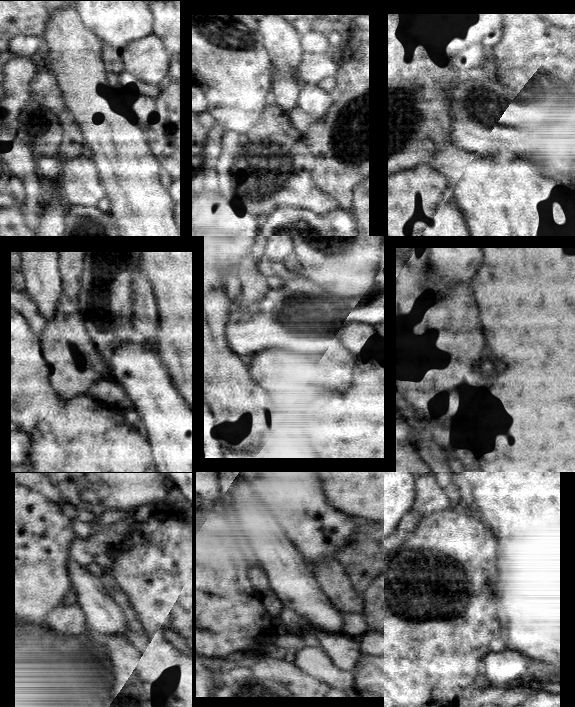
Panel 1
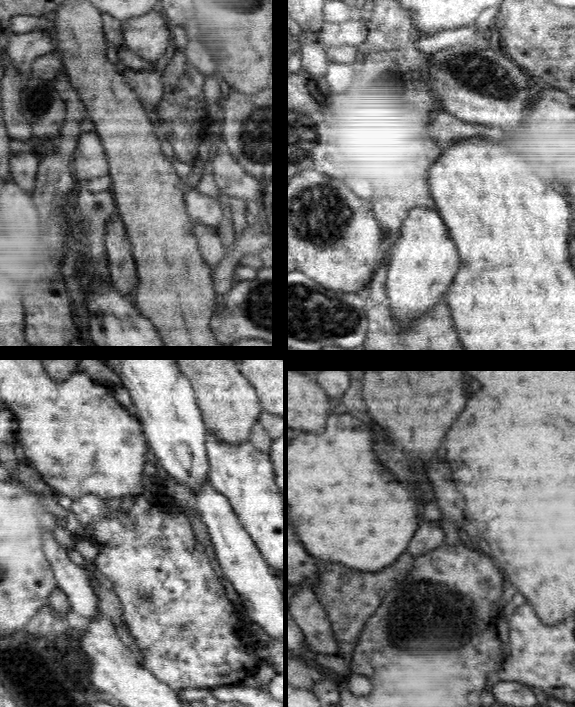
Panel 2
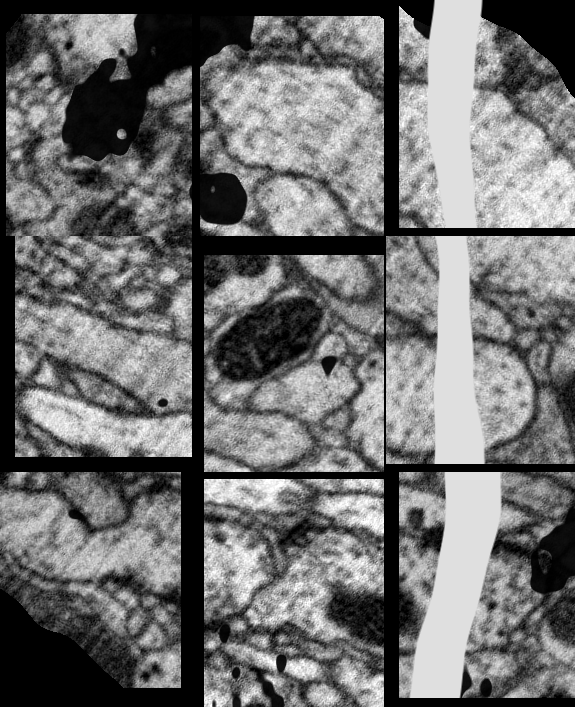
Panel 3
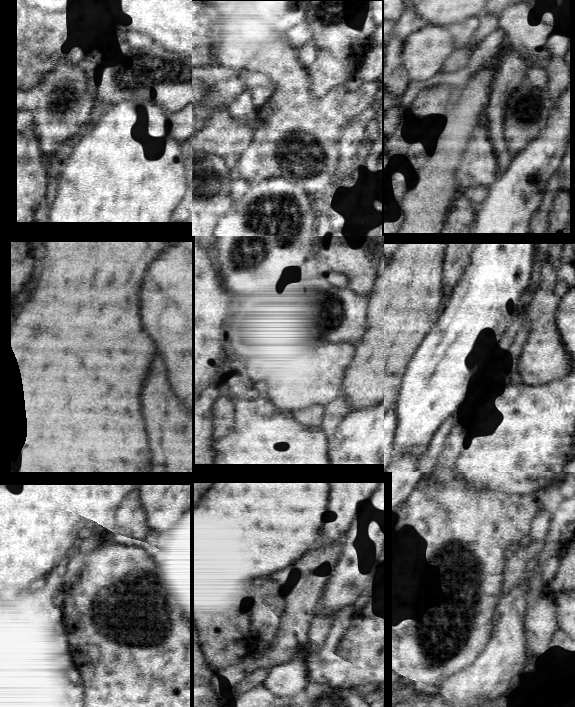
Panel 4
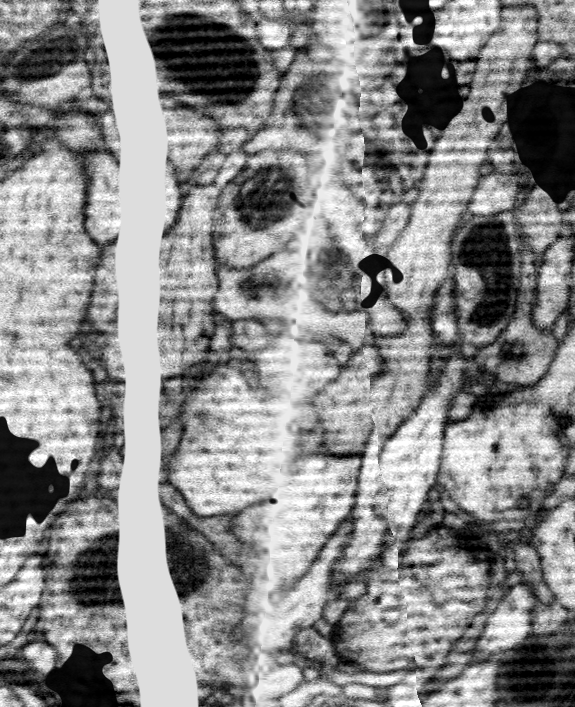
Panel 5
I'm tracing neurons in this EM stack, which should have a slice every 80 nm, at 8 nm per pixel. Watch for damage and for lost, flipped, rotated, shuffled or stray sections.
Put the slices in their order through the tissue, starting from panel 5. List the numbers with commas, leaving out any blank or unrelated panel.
5, 1, 2, 3, 4

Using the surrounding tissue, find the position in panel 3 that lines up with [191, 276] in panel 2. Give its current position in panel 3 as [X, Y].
[175, 355]

